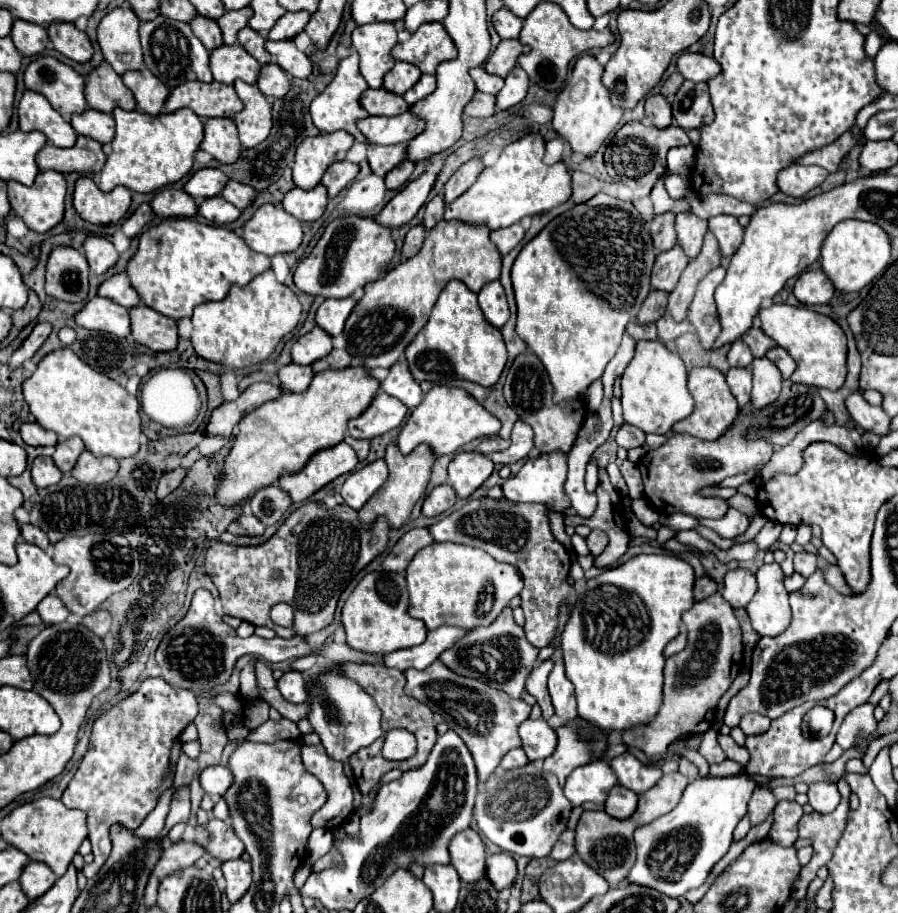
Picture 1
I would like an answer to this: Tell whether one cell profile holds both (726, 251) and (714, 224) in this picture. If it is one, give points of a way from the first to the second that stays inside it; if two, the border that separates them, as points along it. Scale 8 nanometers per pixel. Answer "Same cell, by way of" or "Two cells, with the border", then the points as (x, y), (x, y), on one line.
Same cell, by way of (721, 238)

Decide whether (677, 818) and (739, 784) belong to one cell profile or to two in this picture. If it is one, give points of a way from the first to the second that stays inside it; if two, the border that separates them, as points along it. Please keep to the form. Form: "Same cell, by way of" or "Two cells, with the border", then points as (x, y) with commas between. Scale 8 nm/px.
Same cell, by way of (688, 816)

